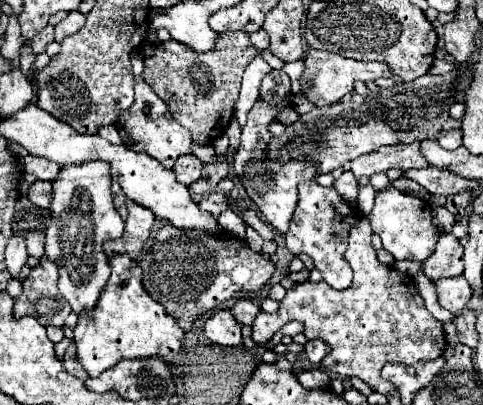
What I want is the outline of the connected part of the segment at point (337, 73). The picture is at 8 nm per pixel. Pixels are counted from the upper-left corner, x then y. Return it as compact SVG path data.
M309 48L307 56L305 56L305 72L301 76L301 90L317 108L325 108L325 106L331 106L333 102L341 100L345 94L353 94L355 82L371 82L381 76L393 78L393 72L385 62L359 62L359 60L345 58L341 54Z

